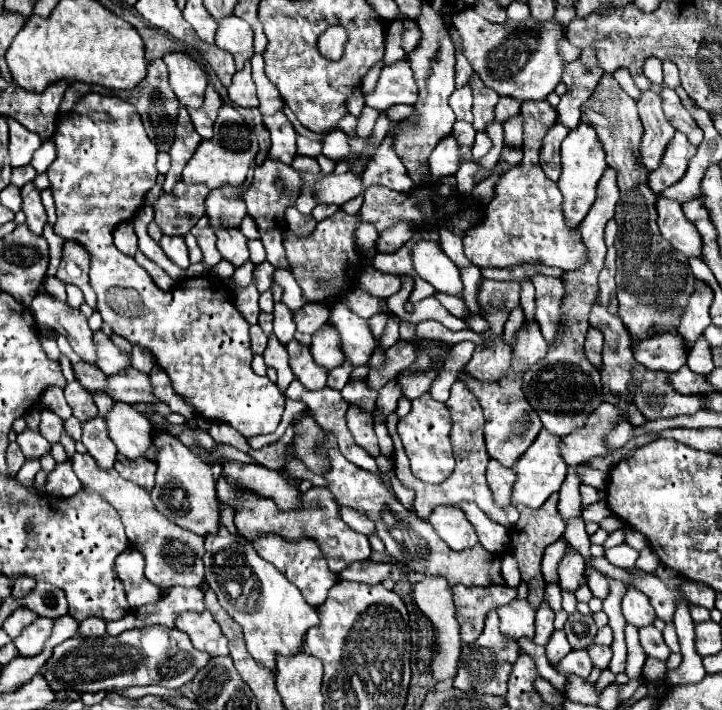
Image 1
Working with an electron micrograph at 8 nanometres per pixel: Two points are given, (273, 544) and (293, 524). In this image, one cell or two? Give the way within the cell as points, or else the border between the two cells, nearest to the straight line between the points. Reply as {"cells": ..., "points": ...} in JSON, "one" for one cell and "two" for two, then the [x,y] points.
{"cells":"two","points":[[253,542],[257,542],[257,539],[260,539],[263,535],[270,534],[280,535],[283,539],[290,542],[312,539],[317,542],[329,566]]}

